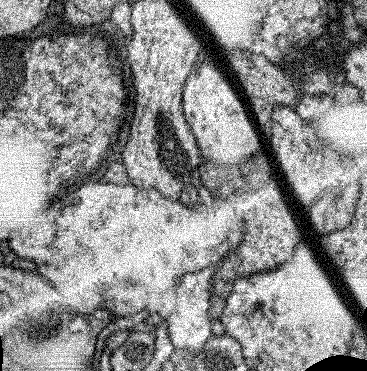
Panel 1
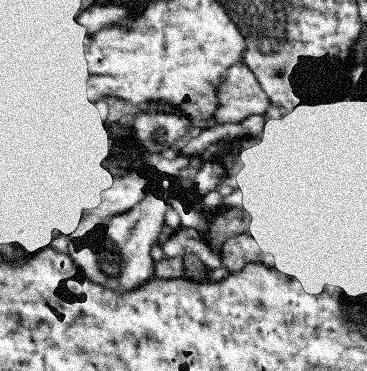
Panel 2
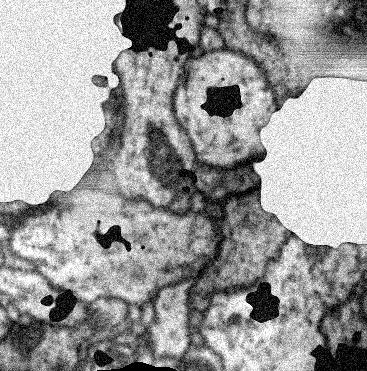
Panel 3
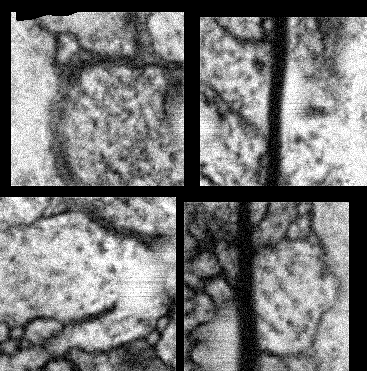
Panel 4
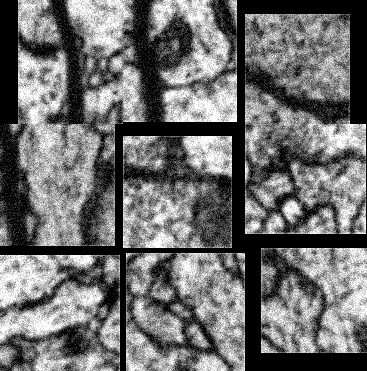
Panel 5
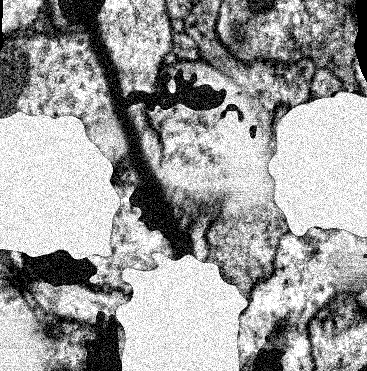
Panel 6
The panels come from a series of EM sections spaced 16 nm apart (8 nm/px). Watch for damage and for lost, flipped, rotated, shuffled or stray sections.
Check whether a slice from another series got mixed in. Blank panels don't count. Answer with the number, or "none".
2

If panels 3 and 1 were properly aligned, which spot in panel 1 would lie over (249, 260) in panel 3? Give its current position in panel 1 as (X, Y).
(276, 244)

